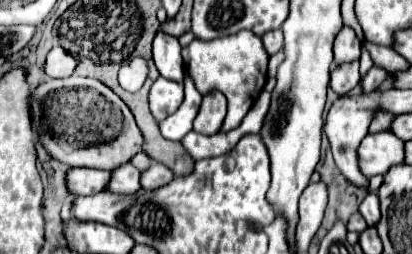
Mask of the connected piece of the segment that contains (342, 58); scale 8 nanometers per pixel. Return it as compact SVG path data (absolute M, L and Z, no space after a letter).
M343 27L343 31L335 37L333 51L335 51L335 67L339 67L343 63L359 61L359 57L361 57L361 41L353 33L353 29Z

